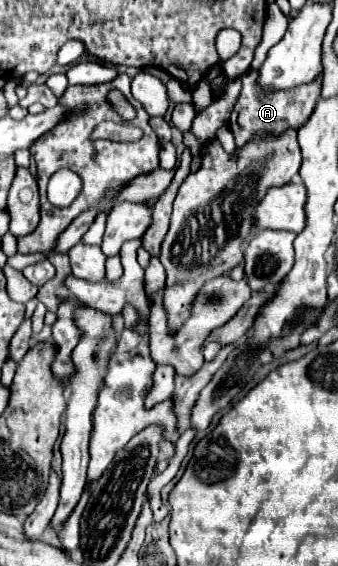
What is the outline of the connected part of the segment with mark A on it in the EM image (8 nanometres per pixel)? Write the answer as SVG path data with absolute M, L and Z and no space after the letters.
M250 69L246 71L242 77L242 93L234 105L234 111L230 115L230 131L236 137L236 149L244 147L250 139L254 139L256 135L280 135L288 129L300 129L308 117L312 115L312 109L316 107L316 101L320 97L320 81L316 79L316 83L308 83L308 85L300 85L300 87L292 87L286 89L282 93L278 91L260 91L258 87L258 71Z

